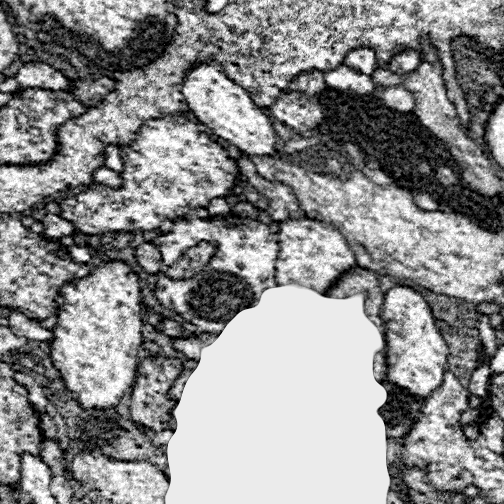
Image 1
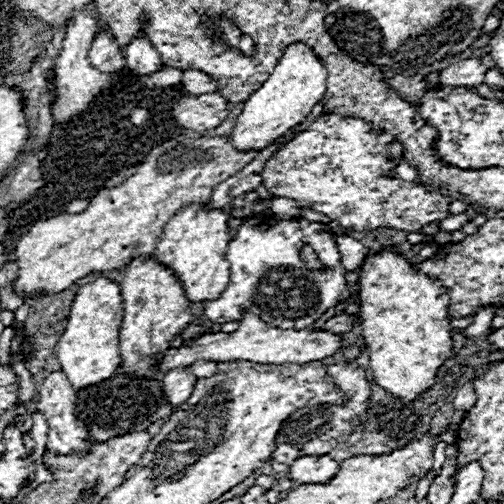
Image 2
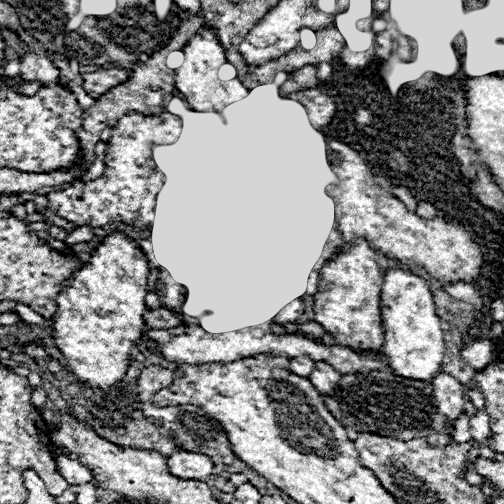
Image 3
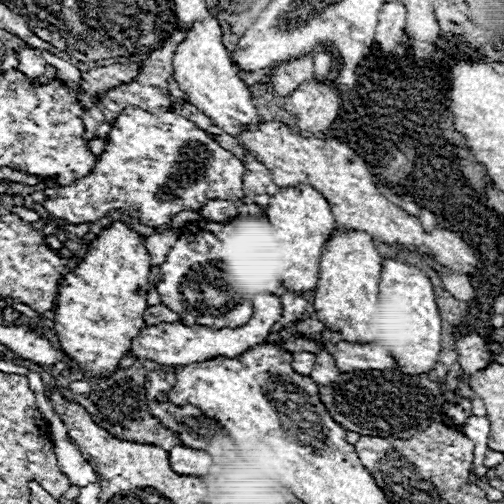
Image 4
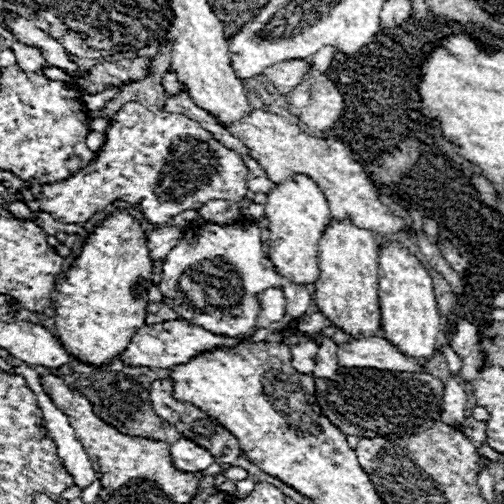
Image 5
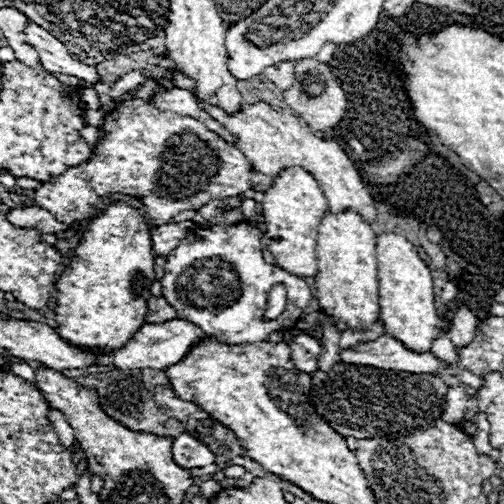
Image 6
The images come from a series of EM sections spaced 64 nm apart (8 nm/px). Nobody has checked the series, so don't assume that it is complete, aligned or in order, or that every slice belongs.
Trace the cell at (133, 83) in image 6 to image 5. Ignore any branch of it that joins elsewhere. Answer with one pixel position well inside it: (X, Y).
(92, 102)

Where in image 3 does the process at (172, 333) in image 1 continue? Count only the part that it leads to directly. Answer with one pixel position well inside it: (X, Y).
(158, 318)

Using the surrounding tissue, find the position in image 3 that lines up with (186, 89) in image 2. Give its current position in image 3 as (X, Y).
(317, 89)

